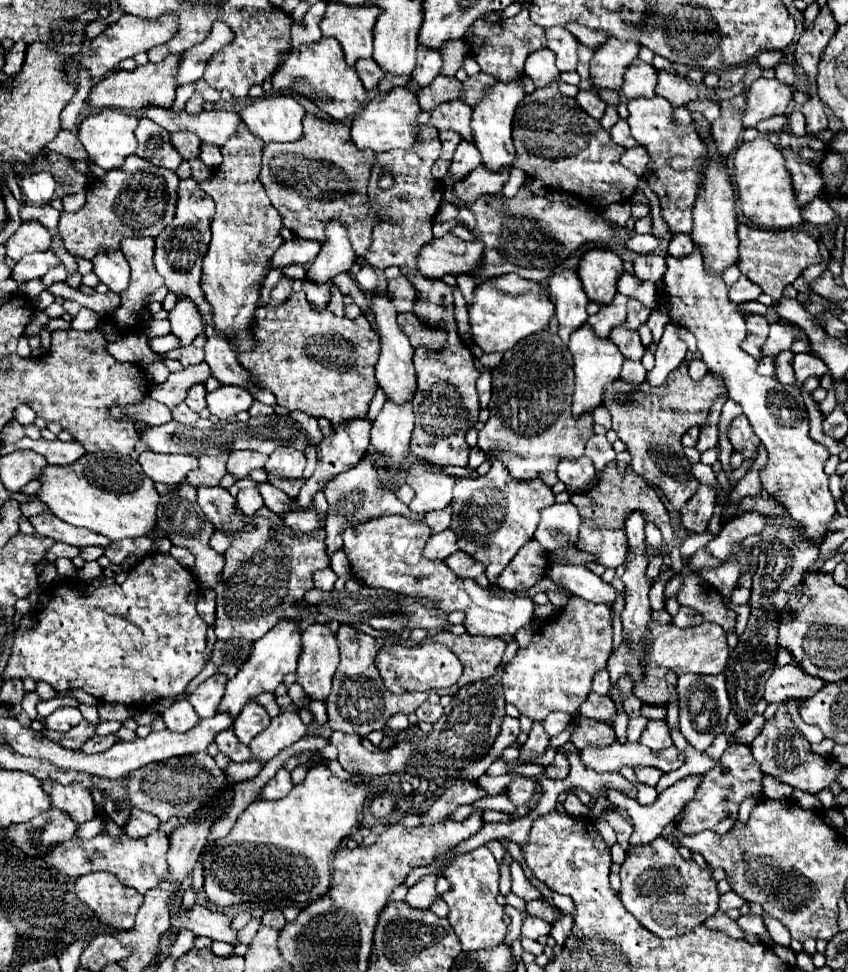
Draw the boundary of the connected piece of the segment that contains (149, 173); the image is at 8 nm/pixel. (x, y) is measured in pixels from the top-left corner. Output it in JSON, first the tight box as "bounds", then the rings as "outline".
{"bounds":[59,154,179,260],"outline":[[[131,154],[119,170],[107,172],[87,188],[87,204],[73,214],[63,212],[59,234],[69,254],[93,260],[99,252],[119,250],[125,238],[151,236],[157,238],[175,218],[179,176],[173,170],[153,166],[151,162]]]}

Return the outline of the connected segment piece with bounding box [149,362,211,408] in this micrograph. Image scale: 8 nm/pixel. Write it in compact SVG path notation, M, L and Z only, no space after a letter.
M205 362L201 364L195 364L195 366L187 366L183 368L181 372L171 372L167 382L159 384L159 386L153 386L151 388L151 398L155 398L157 402L163 402L165 406L173 408L177 406L179 402L185 400L185 394L187 390L195 384L195 382L205 382L209 378L209 368Z

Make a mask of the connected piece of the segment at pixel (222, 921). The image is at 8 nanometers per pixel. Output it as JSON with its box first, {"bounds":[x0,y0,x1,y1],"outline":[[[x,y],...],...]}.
{"bounds":[171,894,237,944],"outline":[[[175,894],[171,896],[171,924],[181,930],[189,928],[195,936],[209,936],[211,940],[221,940],[235,944],[237,942],[237,930],[231,926],[233,918],[221,912],[213,912],[209,908],[203,908],[199,904],[193,906],[191,912],[185,912],[183,908],[175,914]]]}

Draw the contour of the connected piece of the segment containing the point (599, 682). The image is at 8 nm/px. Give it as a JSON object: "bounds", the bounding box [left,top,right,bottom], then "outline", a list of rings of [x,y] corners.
{"bounds":[593,670,611,694],"outline":[[[607,670],[597,672],[595,678],[593,678],[593,692],[597,692],[597,694],[607,694],[609,688],[611,688],[611,680],[609,680]]]}

